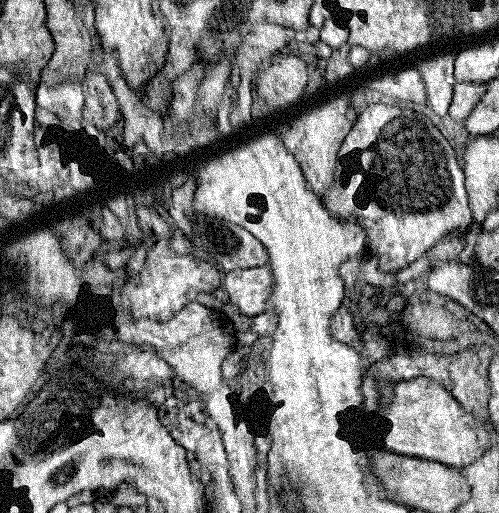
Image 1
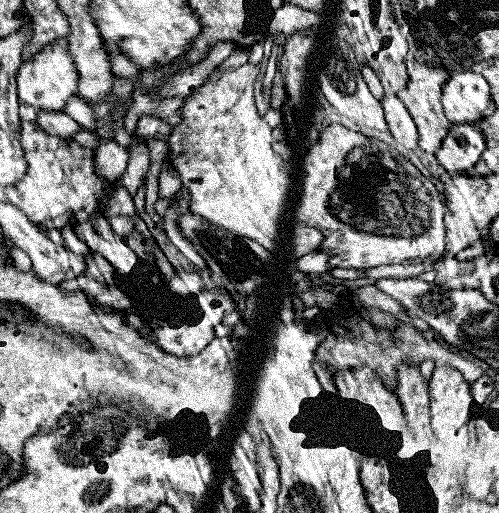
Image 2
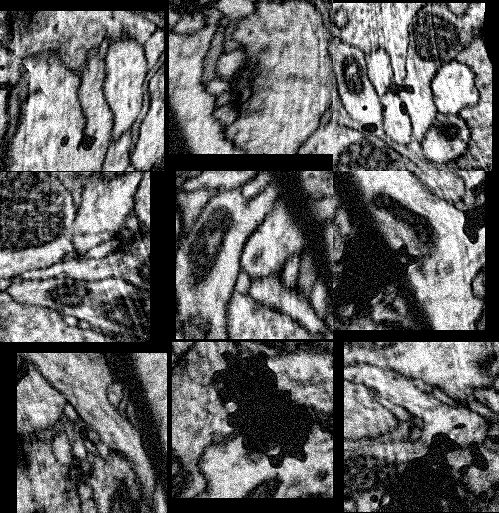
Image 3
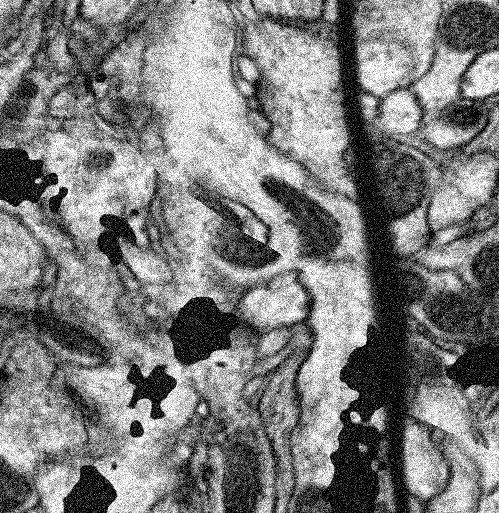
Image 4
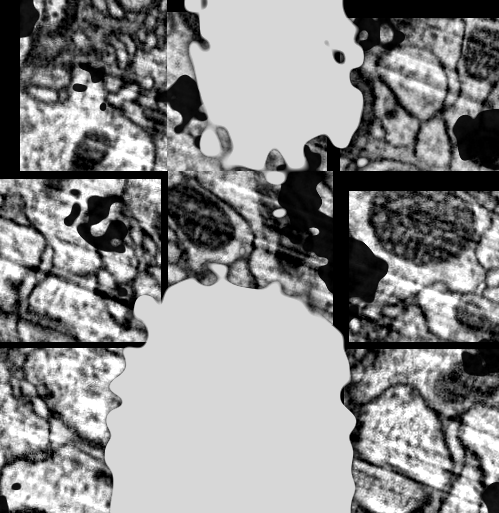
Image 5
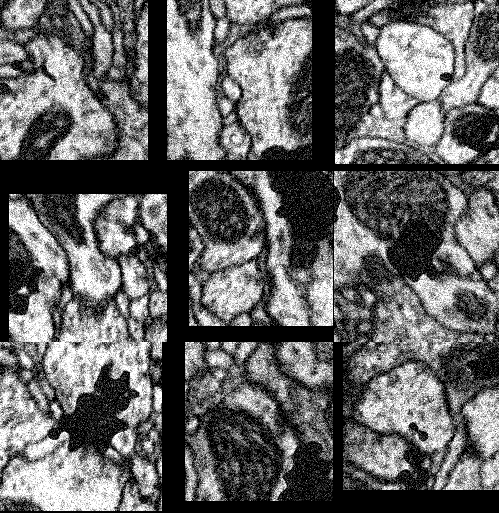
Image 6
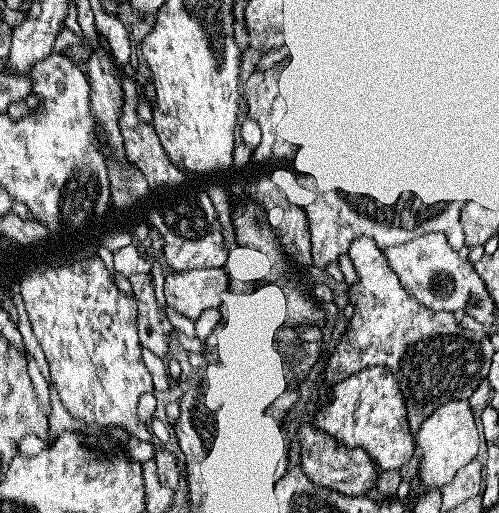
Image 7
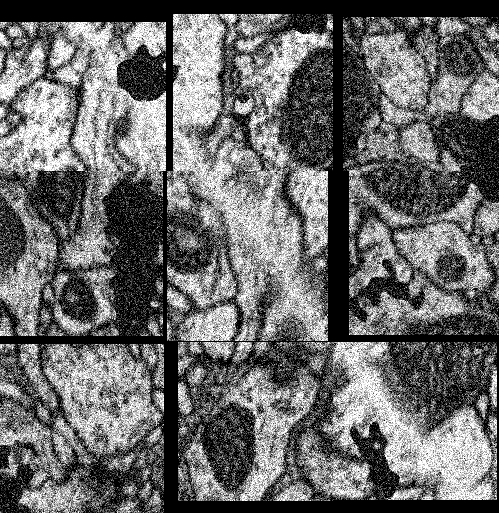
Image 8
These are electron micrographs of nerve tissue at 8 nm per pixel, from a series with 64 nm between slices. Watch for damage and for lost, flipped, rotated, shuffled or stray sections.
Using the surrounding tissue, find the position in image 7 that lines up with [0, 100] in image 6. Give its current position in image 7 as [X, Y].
[25, 143]

